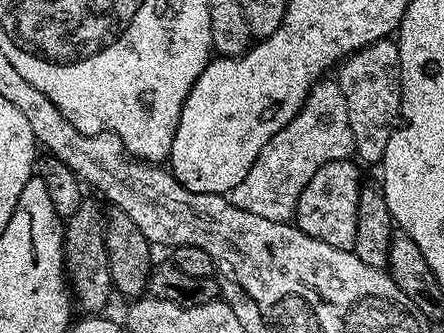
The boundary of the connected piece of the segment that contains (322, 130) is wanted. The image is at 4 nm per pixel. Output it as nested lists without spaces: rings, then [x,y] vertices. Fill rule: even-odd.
[[[322,80],[305,97],[303,108],[299,108],[296,116],[283,129],[275,132],[275,136],[271,136],[271,140],[265,145],[263,152],[259,152],[255,164],[251,164],[251,172],[247,172],[247,176],[243,176],[243,180],[239,184],[235,184],[235,188],[229,191],[227,197],[230,202],[235,204],[235,208],[243,208],[255,216],[278,220],[292,219],[297,213],[299,196],[303,192],[303,188],[307,188],[311,176],[315,176],[315,172],[319,172],[319,168],[323,168],[323,164],[331,164],[335,160],[349,158],[353,153],[353,133],[351,132],[351,120],[347,116],[347,100],[336,80],[329,80],[329,82]]]

